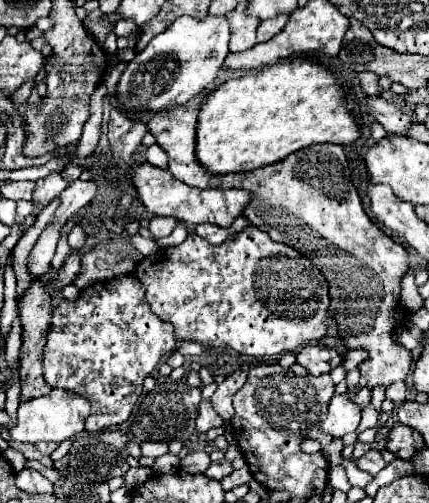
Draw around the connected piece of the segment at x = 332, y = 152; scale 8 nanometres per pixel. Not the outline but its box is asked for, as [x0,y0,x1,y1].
[135,96,411,390]

